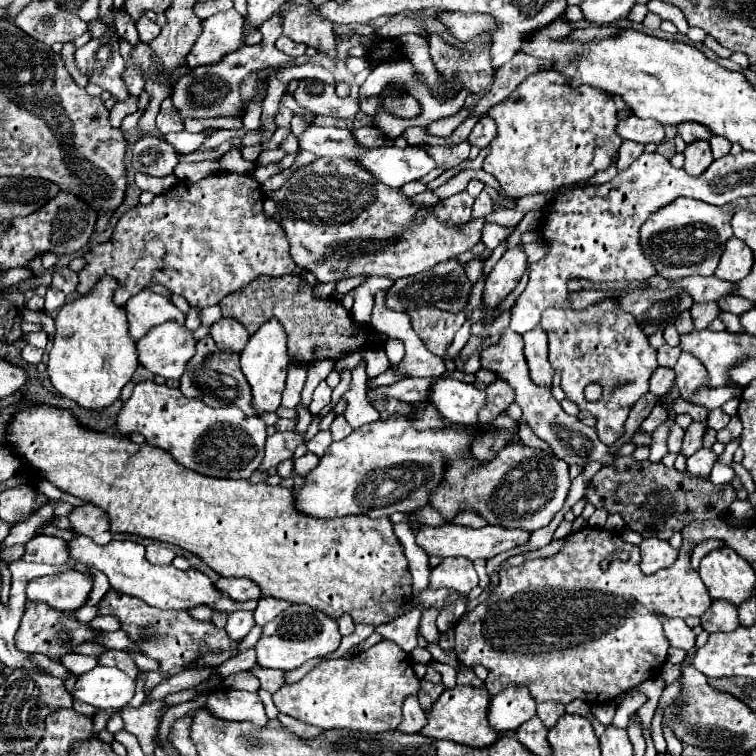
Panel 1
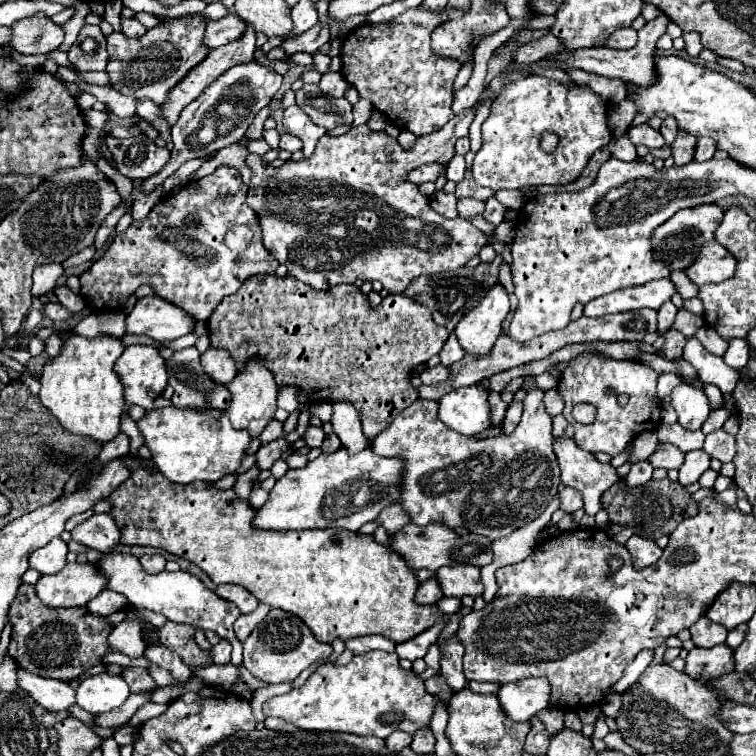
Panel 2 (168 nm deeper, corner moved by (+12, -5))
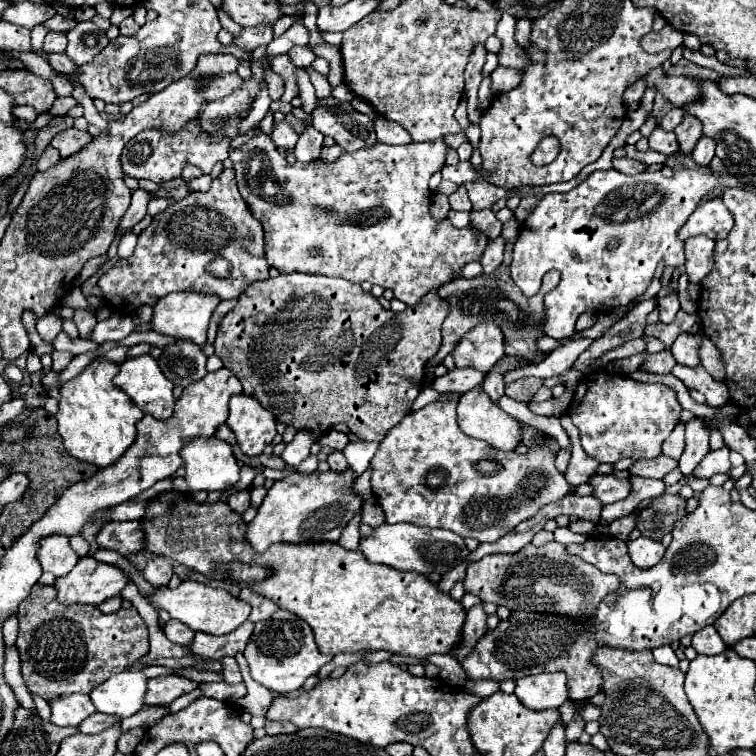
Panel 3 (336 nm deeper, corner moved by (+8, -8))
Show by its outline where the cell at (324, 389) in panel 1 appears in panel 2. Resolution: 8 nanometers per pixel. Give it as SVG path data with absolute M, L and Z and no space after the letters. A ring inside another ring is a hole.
M312 402L310 404L310 416L316 416L322 422L328 422L332 416L332 404L330 402Z

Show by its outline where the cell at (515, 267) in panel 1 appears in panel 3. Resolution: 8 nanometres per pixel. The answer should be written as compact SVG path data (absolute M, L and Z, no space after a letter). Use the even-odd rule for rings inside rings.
M480 323L468 331L452 351L456 367L474 367L488 373L504 357L504 337L494 323Z

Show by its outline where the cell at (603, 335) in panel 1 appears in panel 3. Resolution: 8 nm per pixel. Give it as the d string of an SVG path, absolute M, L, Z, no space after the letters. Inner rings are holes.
M600 371L578 385L574 409L568 409L568 415L580 429L584 451L598 463L616 463L624 457L660 457L662 443L680 423L680 411L682 405L670 387L660 383L638 383L618 375L610 377L608 373Z

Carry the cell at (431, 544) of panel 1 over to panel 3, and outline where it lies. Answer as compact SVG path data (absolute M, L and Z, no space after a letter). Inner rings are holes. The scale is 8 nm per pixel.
M396 523L396 525L380 525L370 535L360 539L360 551L370 563L382 563L390 565L398 571L416 571L416 573L440 573L444 575L454 565L466 561L468 549L464 545L464 539L456 533L450 533L446 529L430 529L430 527L418 527L412 523Z

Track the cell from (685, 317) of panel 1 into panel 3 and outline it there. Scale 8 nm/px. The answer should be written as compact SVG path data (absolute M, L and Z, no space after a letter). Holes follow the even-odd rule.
M668 293L666 297L658 299L658 311L660 311L660 321L662 323L672 323L676 313L680 311L680 301L678 301L678 293Z

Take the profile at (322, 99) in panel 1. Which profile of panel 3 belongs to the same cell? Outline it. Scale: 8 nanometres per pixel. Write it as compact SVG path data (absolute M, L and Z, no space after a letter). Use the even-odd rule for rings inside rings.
M324 99L324 105L312 111L312 125L330 135L344 151L358 151L376 143L374 119L336 99Z

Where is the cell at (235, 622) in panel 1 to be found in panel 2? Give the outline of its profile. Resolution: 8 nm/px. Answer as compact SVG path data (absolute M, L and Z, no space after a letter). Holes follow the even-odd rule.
M220 640L216 646L212 646L210 654L212 654L214 664L226 664L226 662L230 662L230 650L232 650L232 644L224 642L224 640Z

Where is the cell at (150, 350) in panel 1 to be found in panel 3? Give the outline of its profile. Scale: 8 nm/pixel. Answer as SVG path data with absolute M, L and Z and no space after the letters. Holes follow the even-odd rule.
M140 355L124 361L114 381L116 387L124 389L124 393L132 397L132 403L144 413L152 415L154 419L172 417L174 385L162 375L154 357Z

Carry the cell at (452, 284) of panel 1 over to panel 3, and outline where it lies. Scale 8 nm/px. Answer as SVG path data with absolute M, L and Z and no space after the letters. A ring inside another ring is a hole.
M500 265L492 275L478 275L474 279L464 279L458 277L456 281L450 281L448 285L440 287L440 297L448 299L452 309L448 319L442 325L442 347L436 355L428 361L427 376L434 375L434 368L443 362L444 357L454 349L456 341L468 333L470 329L474 329L478 323L488 323L492 321L494 325L498 325L504 333L504 341L506 341L506 353L508 355L522 355L526 359L532 361L532 357L540 357L540 351L536 341L540 337L544 337L544 329L540 329L540 325L544 323L544 297L542 293L538 293L536 297L524 297L520 293L520 289L516 287L516 283L510 277L510 271L506 265Z

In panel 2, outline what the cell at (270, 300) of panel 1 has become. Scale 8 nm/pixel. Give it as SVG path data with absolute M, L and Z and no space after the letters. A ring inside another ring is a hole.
M252 276L236 294L224 298L208 318L210 344L226 348L236 360L238 370L250 356L260 356L274 372L278 386L294 386L308 402L350 400L362 418L364 436L372 442L390 422L406 410L416 398L416 388L410 384L410 368L428 362L446 344L450 332L432 320L426 306L412 302L400 294L388 294L378 306L368 302L368 296L354 284L338 284L330 290L314 290L292 276Z

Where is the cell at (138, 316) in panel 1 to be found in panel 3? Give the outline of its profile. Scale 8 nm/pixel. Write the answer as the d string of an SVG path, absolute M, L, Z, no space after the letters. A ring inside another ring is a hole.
M196 291L170 293L154 305L152 327L158 333L204 345L212 313L220 301L216 295Z

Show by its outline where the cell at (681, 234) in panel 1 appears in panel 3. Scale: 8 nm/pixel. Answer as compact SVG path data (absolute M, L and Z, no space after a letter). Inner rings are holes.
M720 197L704 201L686 221L686 225L678 231L678 237L686 241L688 237L696 237L700 233L716 239L716 237L726 237L732 231L734 217L726 209Z

